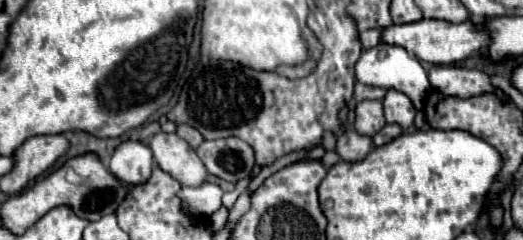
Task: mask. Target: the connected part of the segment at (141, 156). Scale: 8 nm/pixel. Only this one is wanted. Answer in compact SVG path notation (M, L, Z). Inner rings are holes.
M125 141L115 149L109 171L115 175L115 179L121 179L121 183L129 183L131 189L149 179L151 167L153 155L145 143Z

